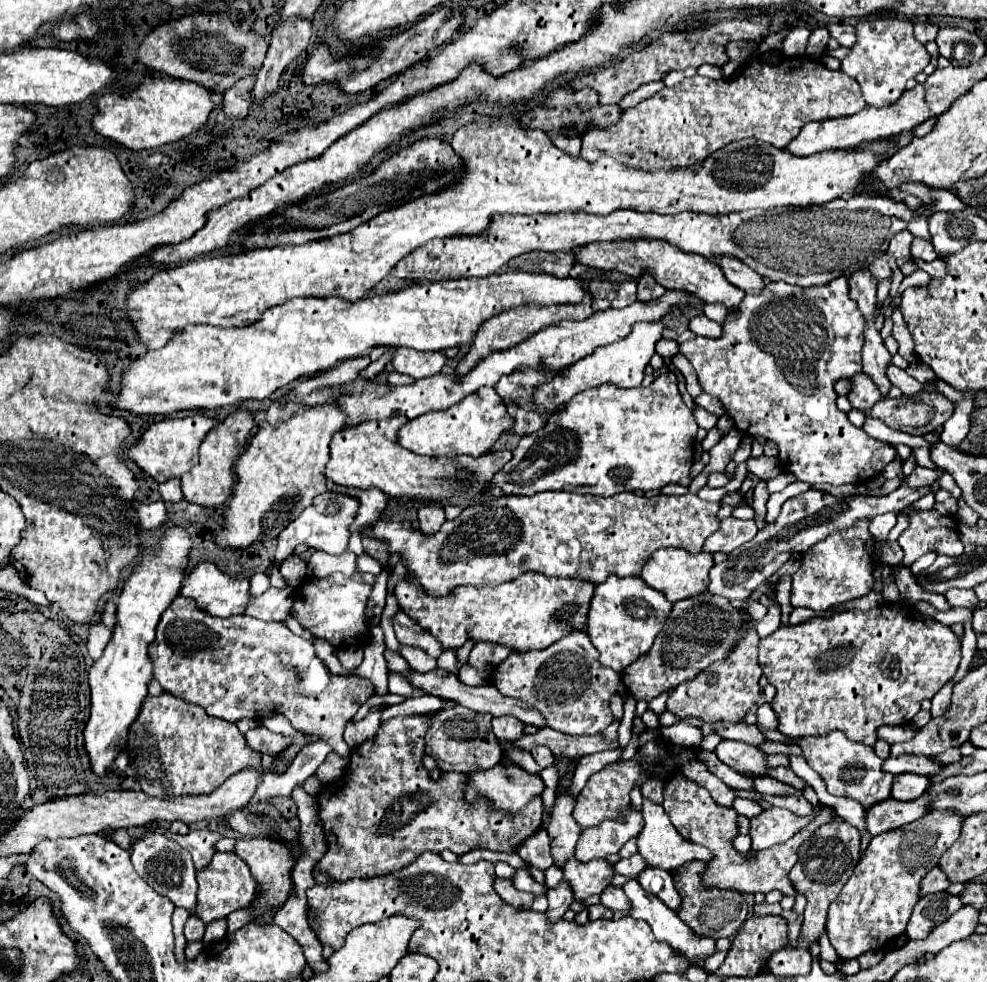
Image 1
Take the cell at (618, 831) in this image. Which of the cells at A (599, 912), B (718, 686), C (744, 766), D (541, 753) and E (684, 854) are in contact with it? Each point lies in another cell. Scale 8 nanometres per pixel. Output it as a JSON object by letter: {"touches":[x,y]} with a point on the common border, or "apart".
{"A":"apart","B":"apart","C":"apart","D":"apart","E":{"touches":[642,825]}}

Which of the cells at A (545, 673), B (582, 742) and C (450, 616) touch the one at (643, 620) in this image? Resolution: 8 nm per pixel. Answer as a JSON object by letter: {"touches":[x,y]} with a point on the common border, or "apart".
{"A":{"touches":[599,654]},"B":"apart","C":{"touches":[589,606]}}

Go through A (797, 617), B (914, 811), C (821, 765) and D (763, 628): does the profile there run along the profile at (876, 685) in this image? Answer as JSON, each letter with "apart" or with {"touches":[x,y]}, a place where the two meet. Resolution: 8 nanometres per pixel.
{"A":{"touches":[808,618]},"B":"apart","C":{"touches":[844,734]},"D":{"touches":[771,632]}}

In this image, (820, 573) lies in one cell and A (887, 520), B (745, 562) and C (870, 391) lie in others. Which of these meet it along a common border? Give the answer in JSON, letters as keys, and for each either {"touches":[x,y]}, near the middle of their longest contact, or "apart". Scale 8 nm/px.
{"A":{"touches":[869,530]},"B":{"touches":[835,532]},"C":"apart"}

